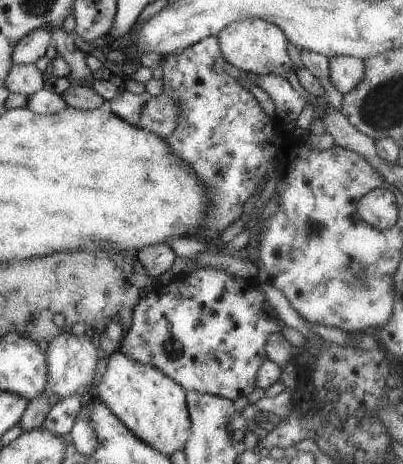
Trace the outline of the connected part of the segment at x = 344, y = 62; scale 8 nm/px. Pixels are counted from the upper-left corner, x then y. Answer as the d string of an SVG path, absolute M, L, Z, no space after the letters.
M341 55L335 56L329 62L329 82L341 92L347 94L361 82L365 74L365 63L357 57Z

